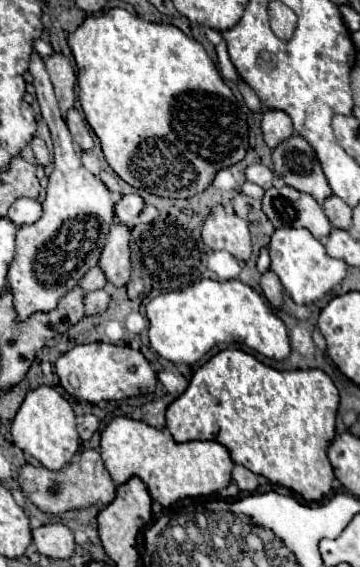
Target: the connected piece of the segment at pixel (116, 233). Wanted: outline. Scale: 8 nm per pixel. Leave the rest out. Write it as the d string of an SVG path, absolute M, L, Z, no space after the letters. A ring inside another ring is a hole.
M121 221L113 223L99 259L99 265L113 287L123 287L129 281L129 275L131 275L129 239L131 239L131 229Z

